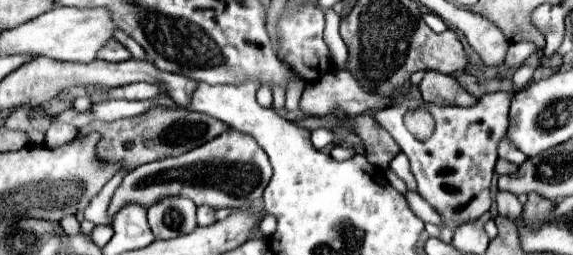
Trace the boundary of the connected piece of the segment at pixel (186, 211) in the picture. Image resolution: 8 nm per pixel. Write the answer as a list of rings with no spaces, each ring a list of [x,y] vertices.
[[[166,197],[148,209],[148,225],[156,239],[188,235],[198,227],[196,205],[184,197]]]

